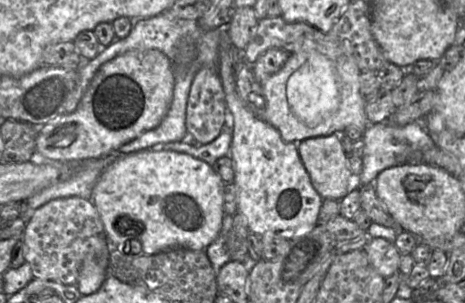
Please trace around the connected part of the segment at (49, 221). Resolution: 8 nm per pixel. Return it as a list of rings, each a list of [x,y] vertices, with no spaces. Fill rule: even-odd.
[[[64,197],[49,201],[36,209],[26,224],[24,257],[31,265],[34,278],[64,285],[76,285],[85,259],[97,259],[107,269],[109,250],[100,215],[92,200]]]

